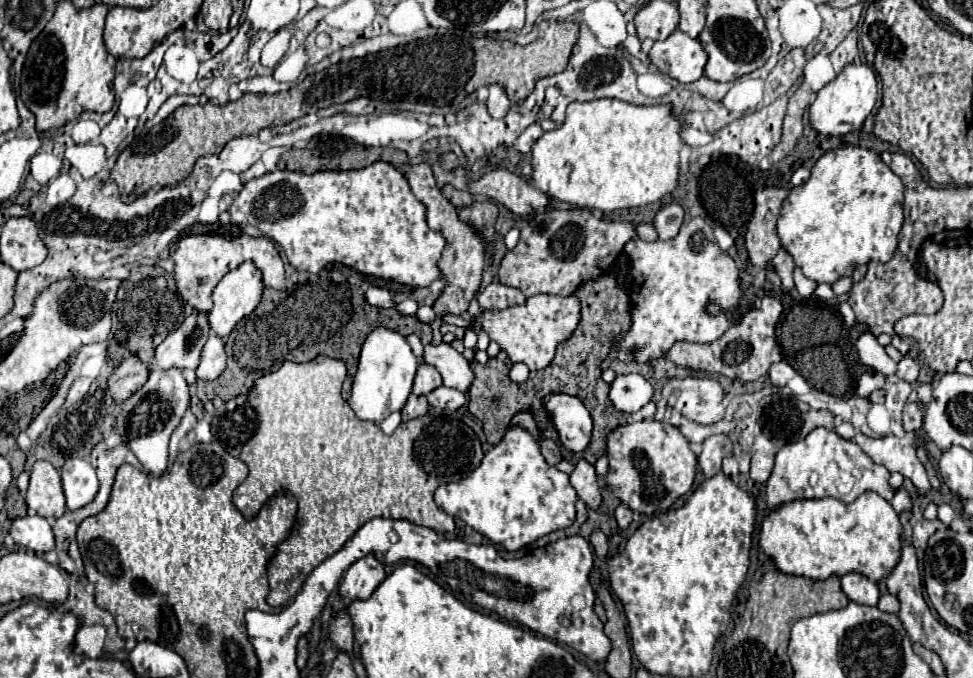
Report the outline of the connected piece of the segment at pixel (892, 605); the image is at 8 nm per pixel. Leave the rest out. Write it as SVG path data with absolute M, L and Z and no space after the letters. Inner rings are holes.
M883 594L883 596L879 598L877 608L883 610L883 612L893 612L893 614L897 614L897 612L899 612L899 600L897 600L895 596L891 596L891 594Z

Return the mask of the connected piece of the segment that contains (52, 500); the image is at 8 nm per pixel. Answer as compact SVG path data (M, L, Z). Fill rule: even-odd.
M35 462L25 500L27 506L43 518L61 518L65 514L61 476L49 462Z

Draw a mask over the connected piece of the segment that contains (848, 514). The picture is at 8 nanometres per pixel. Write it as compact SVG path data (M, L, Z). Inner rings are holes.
M865 492L853 504L843 504L835 498L821 498L795 500L771 510L761 524L759 546L767 556L775 560L775 566L785 574L797 574L811 580L825 580L831 574L843 576L847 572L859 572L869 580L879 582L885 576L889 576L889 572L897 566L897 560L901 558L901 534L903 526L899 522L899 514L891 508L891 504L877 492Z

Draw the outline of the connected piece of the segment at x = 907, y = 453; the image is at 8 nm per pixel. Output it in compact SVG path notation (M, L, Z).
M857 432L855 442L859 448L877 464L883 464L889 472L901 472L905 478L909 478L919 494L927 494L931 490L931 484L927 480L927 472L919 458L913 454L913 446L901 444L897 436L885 436L885 438L869 438L861 432Z

